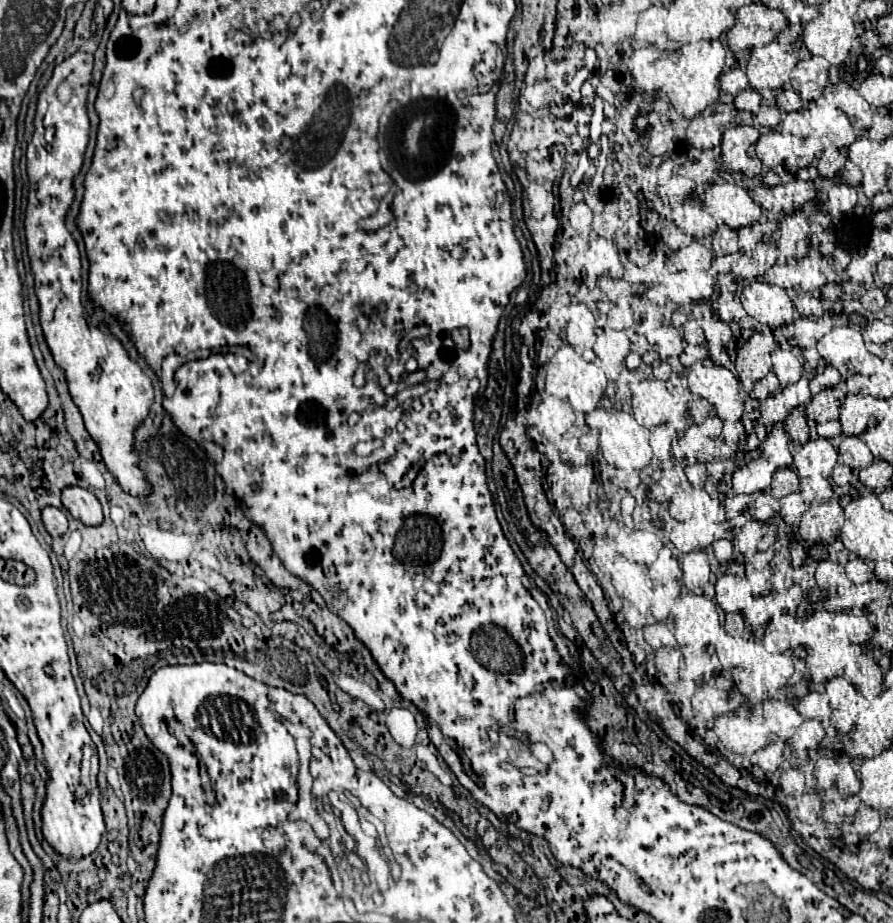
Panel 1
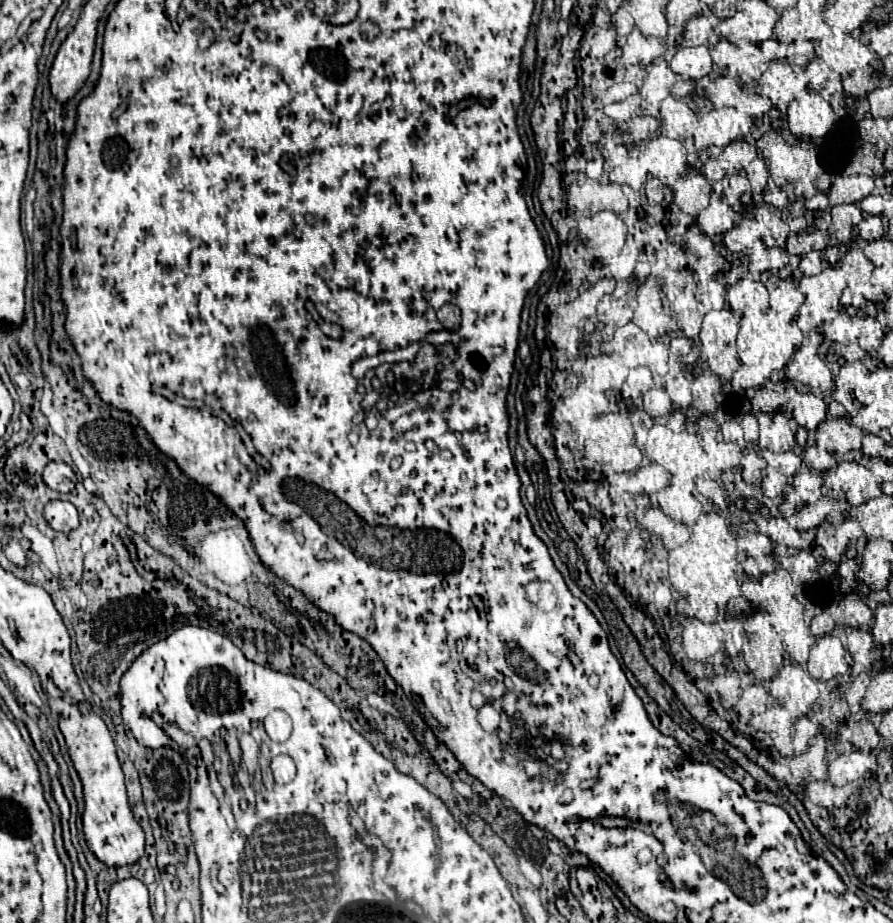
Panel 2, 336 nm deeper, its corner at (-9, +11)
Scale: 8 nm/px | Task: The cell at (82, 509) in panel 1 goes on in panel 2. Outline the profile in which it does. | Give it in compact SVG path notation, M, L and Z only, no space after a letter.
M50 462L44 468L44 482L58 492L72 492L76 486L76 474L72 470L72 466L64 464L64 462Z

